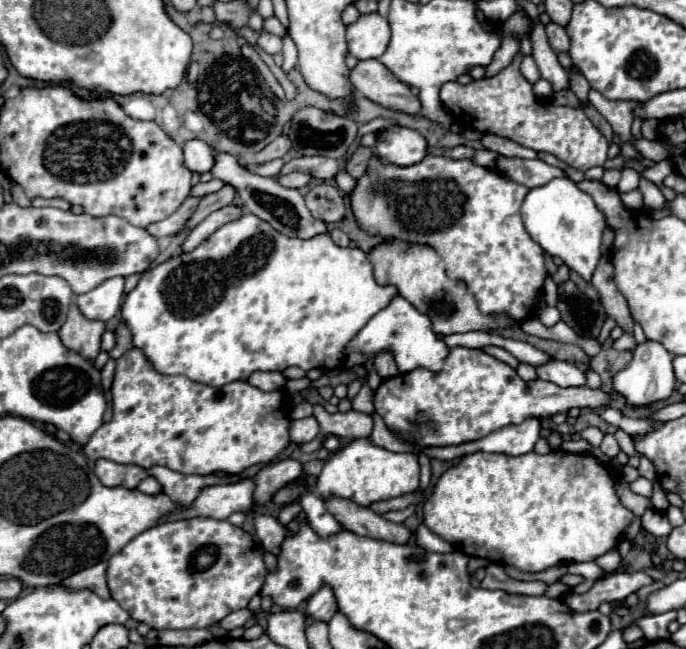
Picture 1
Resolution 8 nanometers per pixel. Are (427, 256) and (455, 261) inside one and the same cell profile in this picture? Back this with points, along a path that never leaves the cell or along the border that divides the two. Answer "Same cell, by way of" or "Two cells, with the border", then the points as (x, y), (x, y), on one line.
Two cells, with the border (393, 238), (432, 246), (443, 258), (447, 275), (450, 278), (466, 282), (468, 290), (475, 296)

